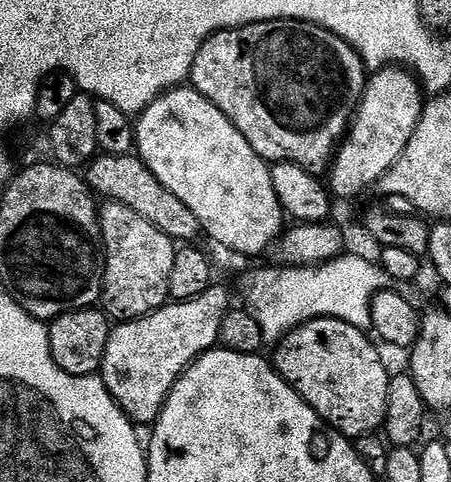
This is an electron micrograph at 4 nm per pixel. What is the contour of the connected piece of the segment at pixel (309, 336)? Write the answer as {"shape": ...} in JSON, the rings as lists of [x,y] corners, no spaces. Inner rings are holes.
{"shape":[[[310,319],[293,328],[274,348],[273,366],[280,379],[347,441],[378,432],[387,416],[391,375],[370,338],[368,332],[340,319]]]}

